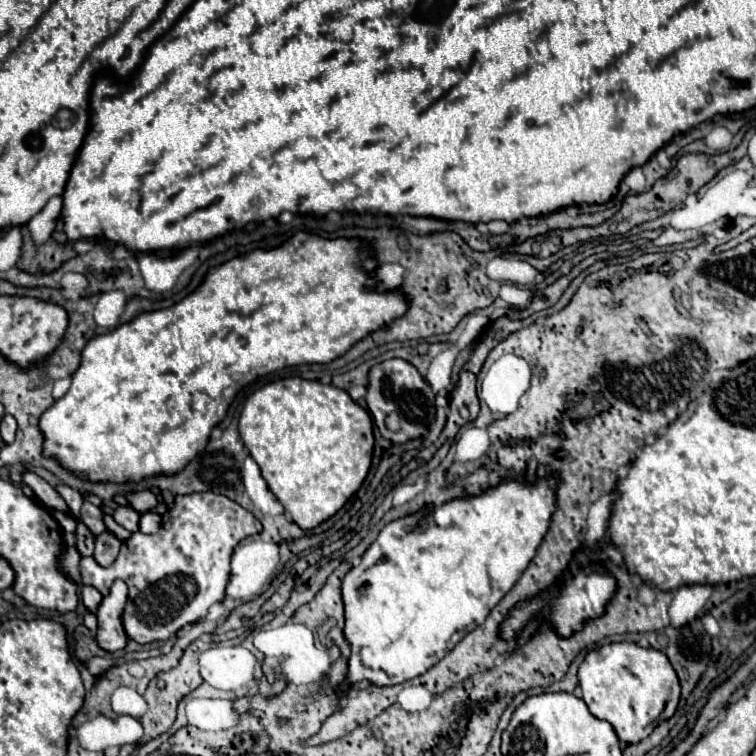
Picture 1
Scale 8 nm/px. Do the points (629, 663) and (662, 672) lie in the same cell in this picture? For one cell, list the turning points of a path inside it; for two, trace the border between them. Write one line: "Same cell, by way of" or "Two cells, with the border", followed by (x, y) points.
Same cell, by way of (646, 676)

